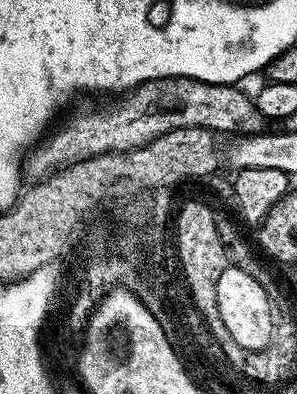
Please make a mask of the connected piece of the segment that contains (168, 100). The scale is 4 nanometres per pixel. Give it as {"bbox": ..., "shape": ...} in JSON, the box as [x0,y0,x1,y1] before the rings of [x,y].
{"bbox":[24,78,268,180],"shape":[[[157,78],[141,82],[111,106],[82,102],[62,123],[59,121],[41,141],[30,147],[24,158],[25,177],[41,180],[63,166],[97,154],[111,154],[114,150],[135,150],[153,138],[185,126],[203,126],[215,132],[238,130],[234,132],[242,136],[263,133],[268,126],[267,118],[254,106],[253,97],[238,89],[242,88],[234,84],[208,84],[195,78]]]}

